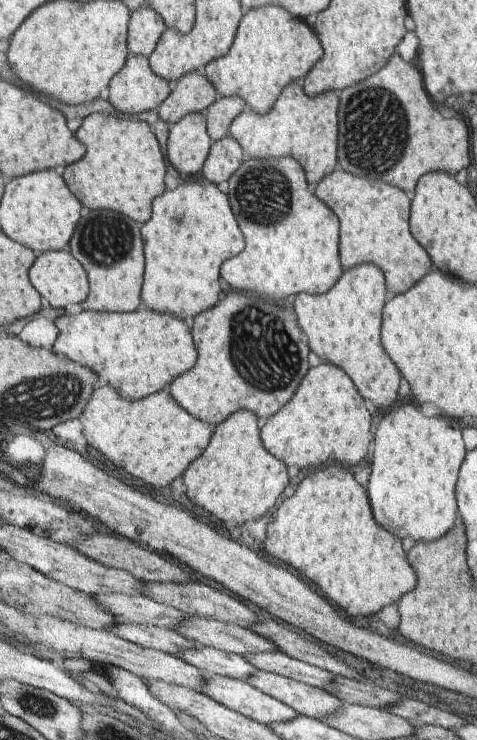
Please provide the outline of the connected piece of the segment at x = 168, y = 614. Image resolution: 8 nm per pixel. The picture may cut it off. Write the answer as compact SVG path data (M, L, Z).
M98 593L90 595L122 623L174 629L186 614L170 605L153 601L144 594Z

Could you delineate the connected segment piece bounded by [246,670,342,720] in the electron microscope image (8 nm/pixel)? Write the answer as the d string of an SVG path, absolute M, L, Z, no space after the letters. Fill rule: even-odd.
M260 671L247 678L252 686L292 707L299 715L323 720L342 702L320 687L286 678L276 673Z

